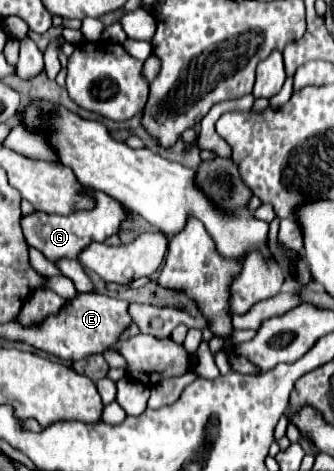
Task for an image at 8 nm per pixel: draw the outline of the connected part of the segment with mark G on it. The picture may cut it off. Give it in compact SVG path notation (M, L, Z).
M93 190L93 196L97 196L97 206L89 212L75 212L69 216L55 216L55 214L43 214L35 212L21 218L23 236L29 246L37 248L47 260L57 262L61 258L79 258L79 254L91 244L91 242L103 242L105 238L117 234L121 222L125 220L125 208L107 196L105 192Z

